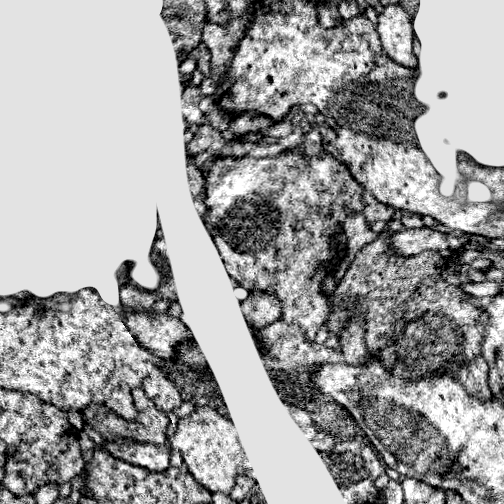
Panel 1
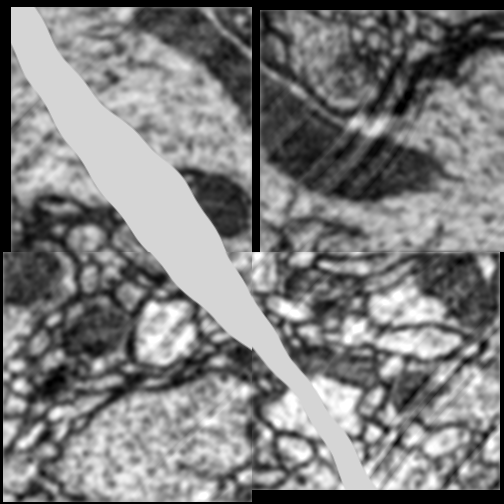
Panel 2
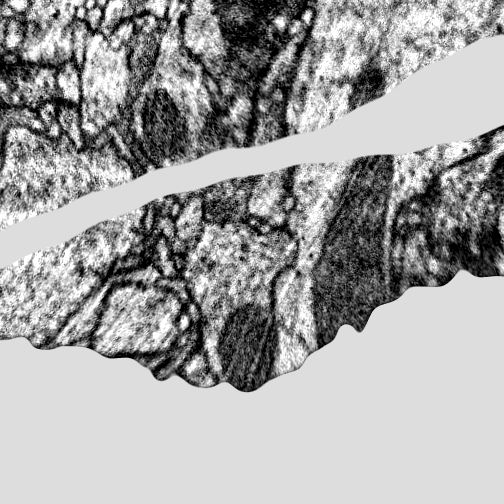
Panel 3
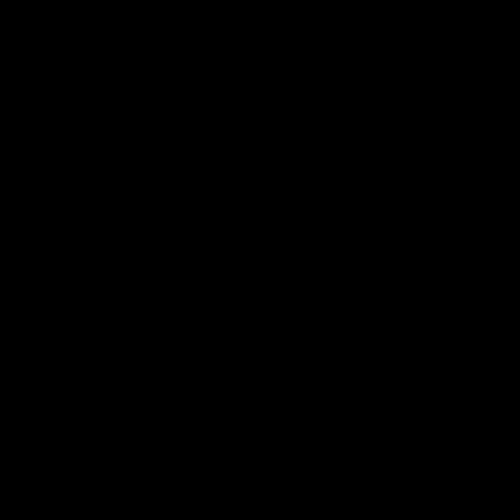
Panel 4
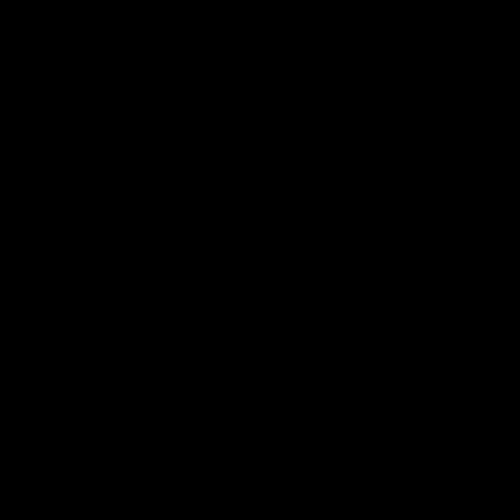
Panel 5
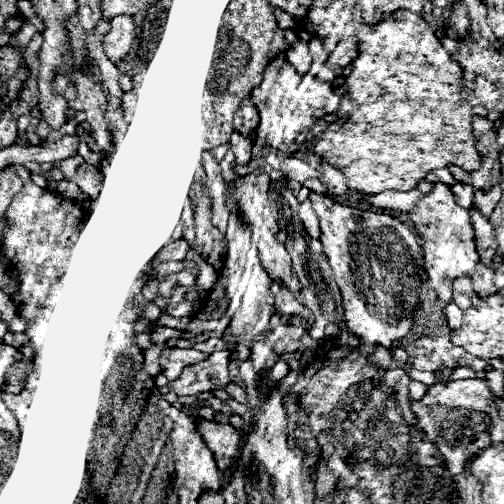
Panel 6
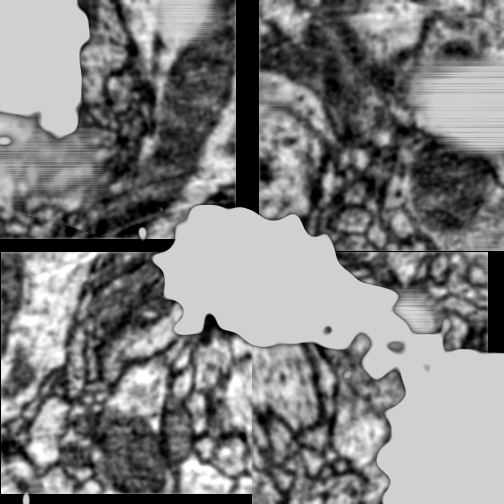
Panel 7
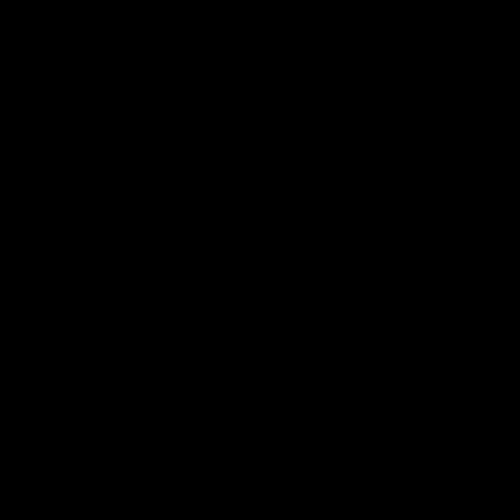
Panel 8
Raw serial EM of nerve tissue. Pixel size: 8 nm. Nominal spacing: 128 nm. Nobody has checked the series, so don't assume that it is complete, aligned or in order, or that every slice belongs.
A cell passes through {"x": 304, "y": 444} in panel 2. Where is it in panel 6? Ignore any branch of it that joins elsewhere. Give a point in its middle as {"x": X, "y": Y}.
{"x": 484, "y": 200}

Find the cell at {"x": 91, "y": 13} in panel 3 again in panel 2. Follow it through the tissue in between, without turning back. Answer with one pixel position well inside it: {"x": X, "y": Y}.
{"x": 373, "y": 433}

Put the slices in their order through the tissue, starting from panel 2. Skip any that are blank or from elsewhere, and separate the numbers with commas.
2, 3, 7, 6, 1

